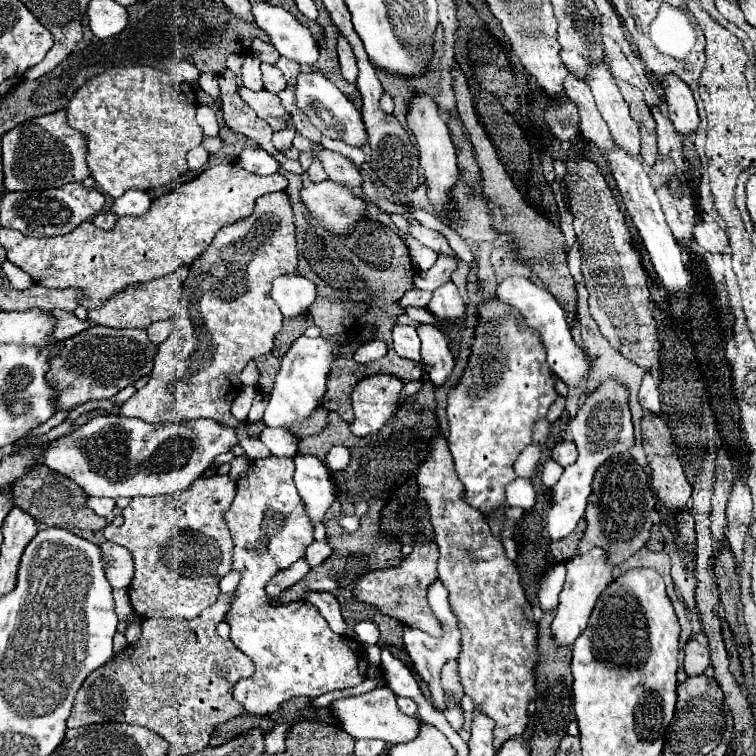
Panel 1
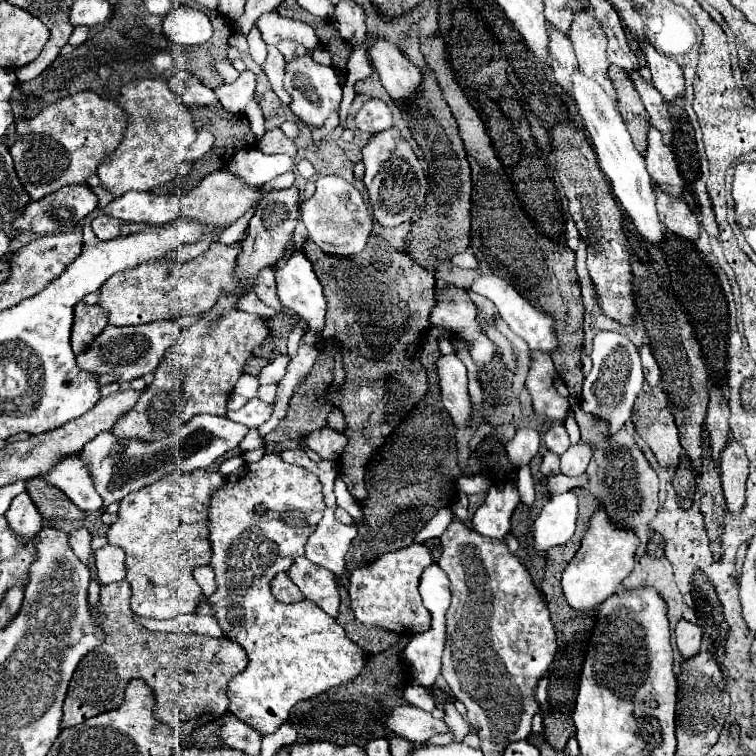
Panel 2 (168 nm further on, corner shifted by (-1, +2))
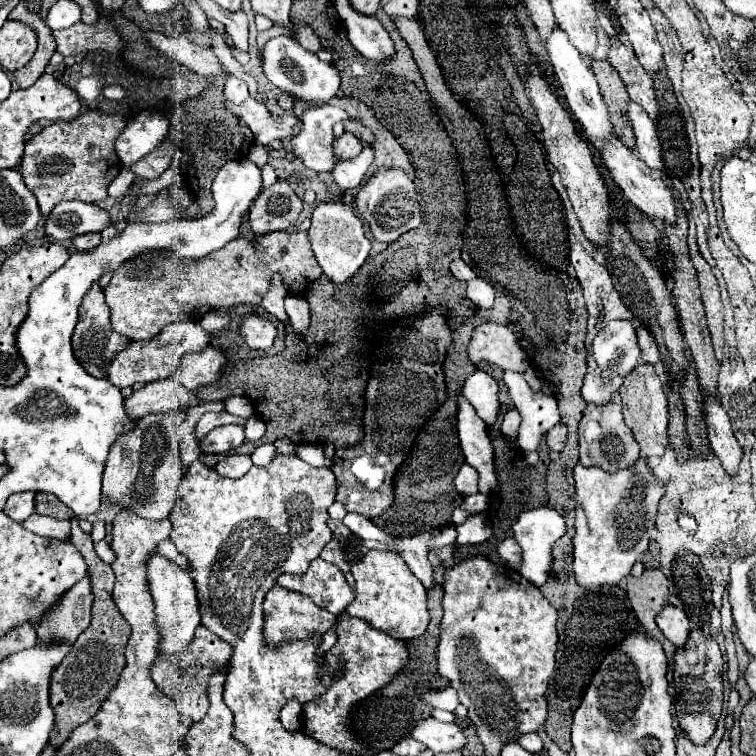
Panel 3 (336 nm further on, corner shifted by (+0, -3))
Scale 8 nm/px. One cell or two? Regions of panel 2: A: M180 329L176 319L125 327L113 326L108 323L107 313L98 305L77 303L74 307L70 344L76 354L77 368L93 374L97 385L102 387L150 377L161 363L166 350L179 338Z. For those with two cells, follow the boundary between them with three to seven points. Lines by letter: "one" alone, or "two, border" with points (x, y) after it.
A: two, border (108, 323), (88, 346), (76, 355)

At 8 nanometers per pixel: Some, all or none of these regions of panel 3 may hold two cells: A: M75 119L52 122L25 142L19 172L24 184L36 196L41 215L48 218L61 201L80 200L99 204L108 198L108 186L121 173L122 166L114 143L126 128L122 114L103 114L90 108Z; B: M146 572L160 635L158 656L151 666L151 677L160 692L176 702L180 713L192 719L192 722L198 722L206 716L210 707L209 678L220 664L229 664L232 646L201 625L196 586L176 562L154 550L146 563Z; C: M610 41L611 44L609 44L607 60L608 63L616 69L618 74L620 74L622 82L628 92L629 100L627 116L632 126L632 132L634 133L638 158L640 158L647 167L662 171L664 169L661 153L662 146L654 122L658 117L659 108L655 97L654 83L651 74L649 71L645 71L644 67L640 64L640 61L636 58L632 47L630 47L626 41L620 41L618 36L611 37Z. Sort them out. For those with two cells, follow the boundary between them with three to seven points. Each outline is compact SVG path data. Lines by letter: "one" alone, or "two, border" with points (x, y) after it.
A: one
B: two, border (200, 625), (195, 629), (191, 640), (176, 654), (158, 656)
C: two, border (629, 100), (631, 99), (636, 102), (654, 120)

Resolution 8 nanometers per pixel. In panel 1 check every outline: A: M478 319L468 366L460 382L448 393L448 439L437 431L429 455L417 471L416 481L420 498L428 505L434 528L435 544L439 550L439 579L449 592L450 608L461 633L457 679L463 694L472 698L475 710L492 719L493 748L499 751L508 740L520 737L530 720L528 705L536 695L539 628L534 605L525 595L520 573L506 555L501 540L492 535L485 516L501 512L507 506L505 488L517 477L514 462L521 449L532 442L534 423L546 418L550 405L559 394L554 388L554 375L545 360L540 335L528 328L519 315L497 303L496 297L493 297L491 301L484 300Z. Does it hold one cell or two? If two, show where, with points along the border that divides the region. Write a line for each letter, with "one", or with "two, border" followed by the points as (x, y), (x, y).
A: two, border (447, 440), (446, 445), (453, 461), (452, 466), (464, 488), (464, 498), (485, 515)

